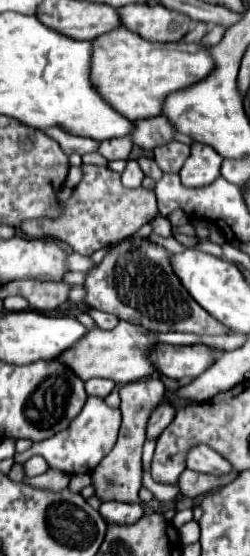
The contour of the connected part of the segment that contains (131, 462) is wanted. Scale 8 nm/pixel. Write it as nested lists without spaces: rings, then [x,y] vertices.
[[[141,379],[127,383],[119,389],[121,395],[121,411],[123,411],[123,423],[119,431],[119,439],[111,453],[91,471],[91,485],[95,487],[95,497],[99,501],[121,501],[121,503],[141,503],[139,489],[141,483],[141,449],[145,443],[145,425],[151,415],[151,411],[143,411],[143,407],[155,407],[159,399],[165,395],[165,387],[159,379]]]

